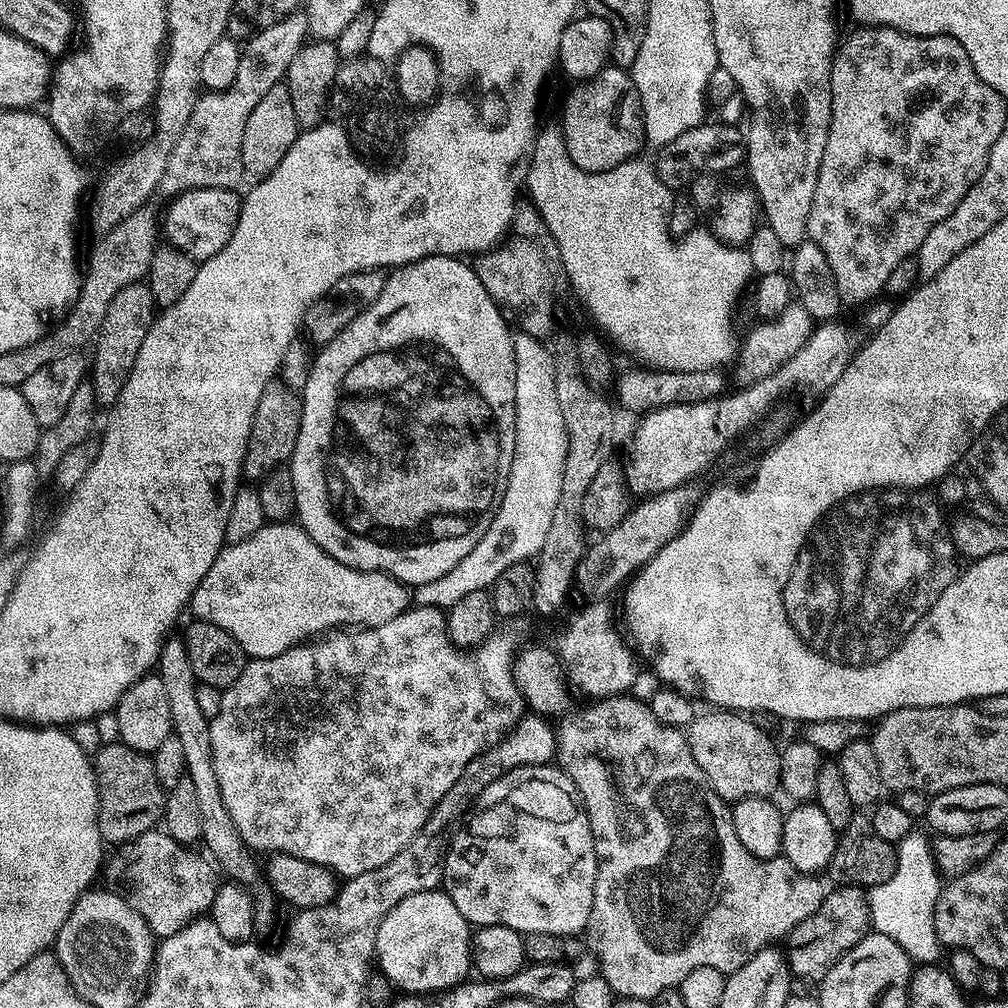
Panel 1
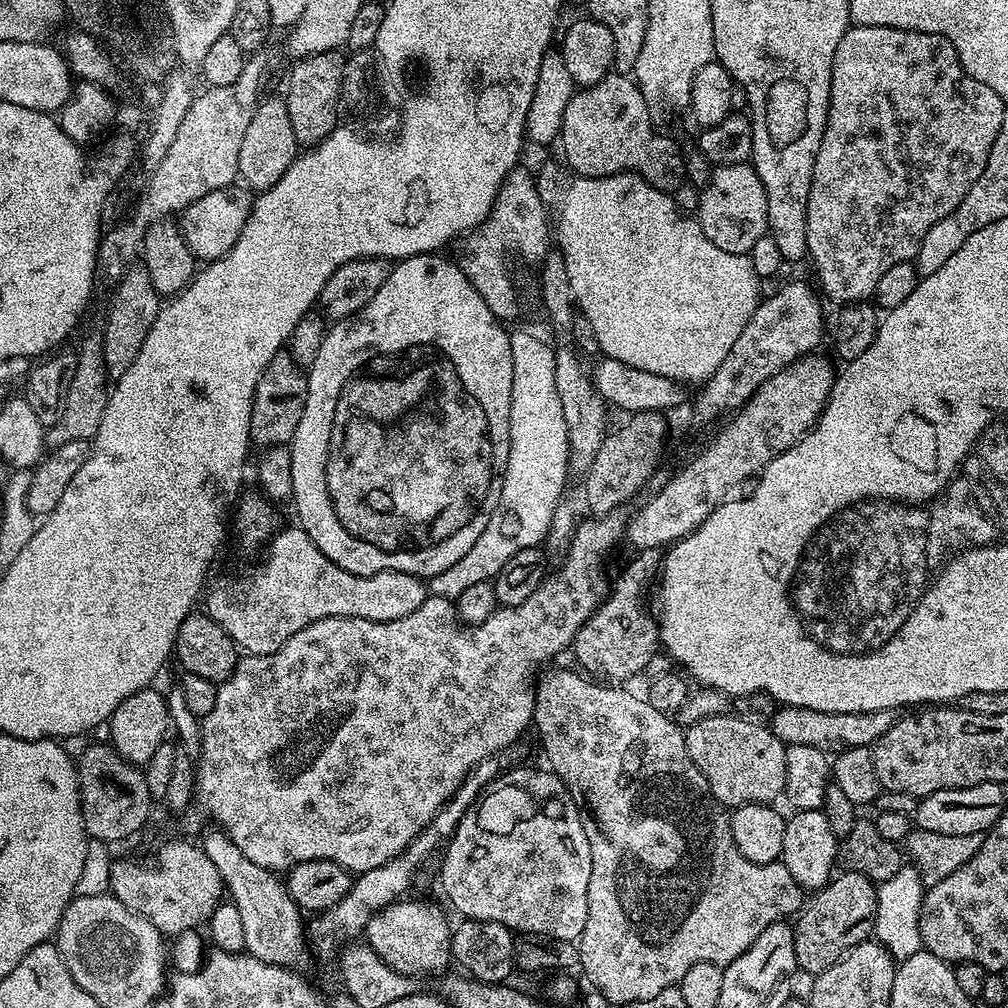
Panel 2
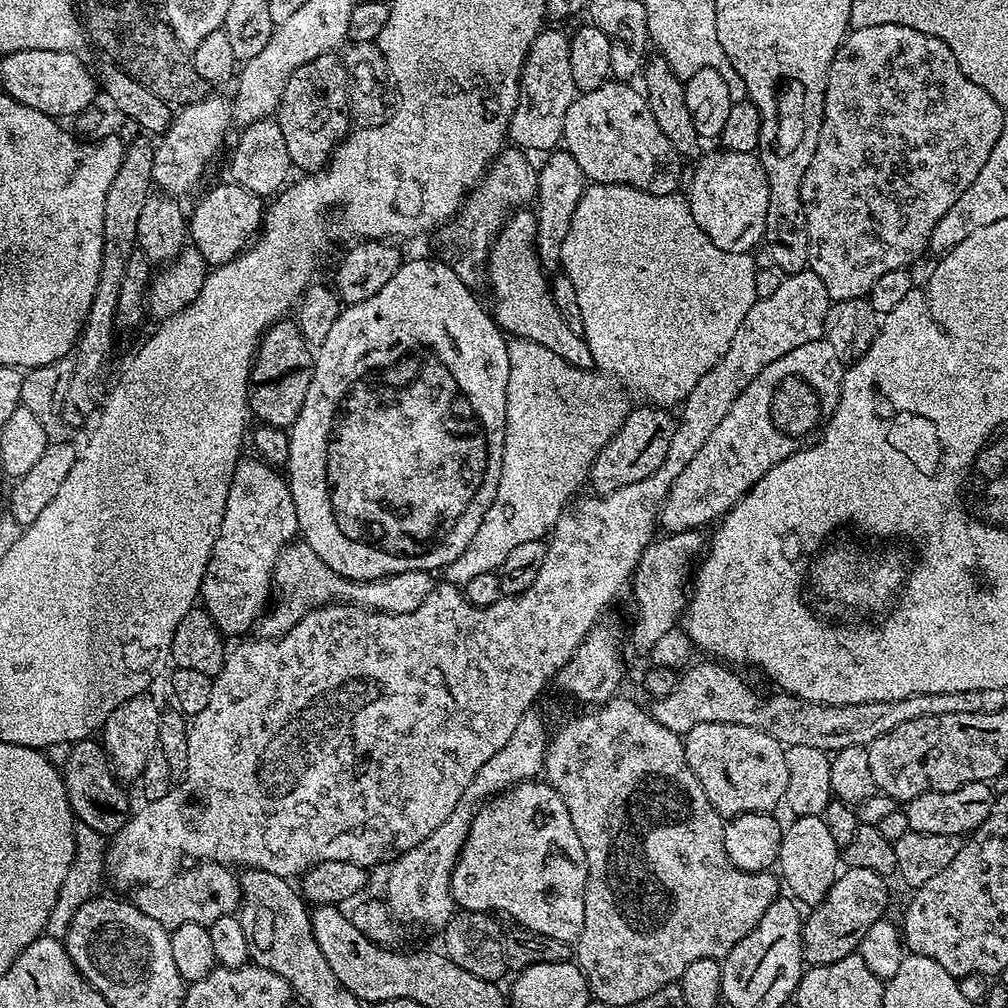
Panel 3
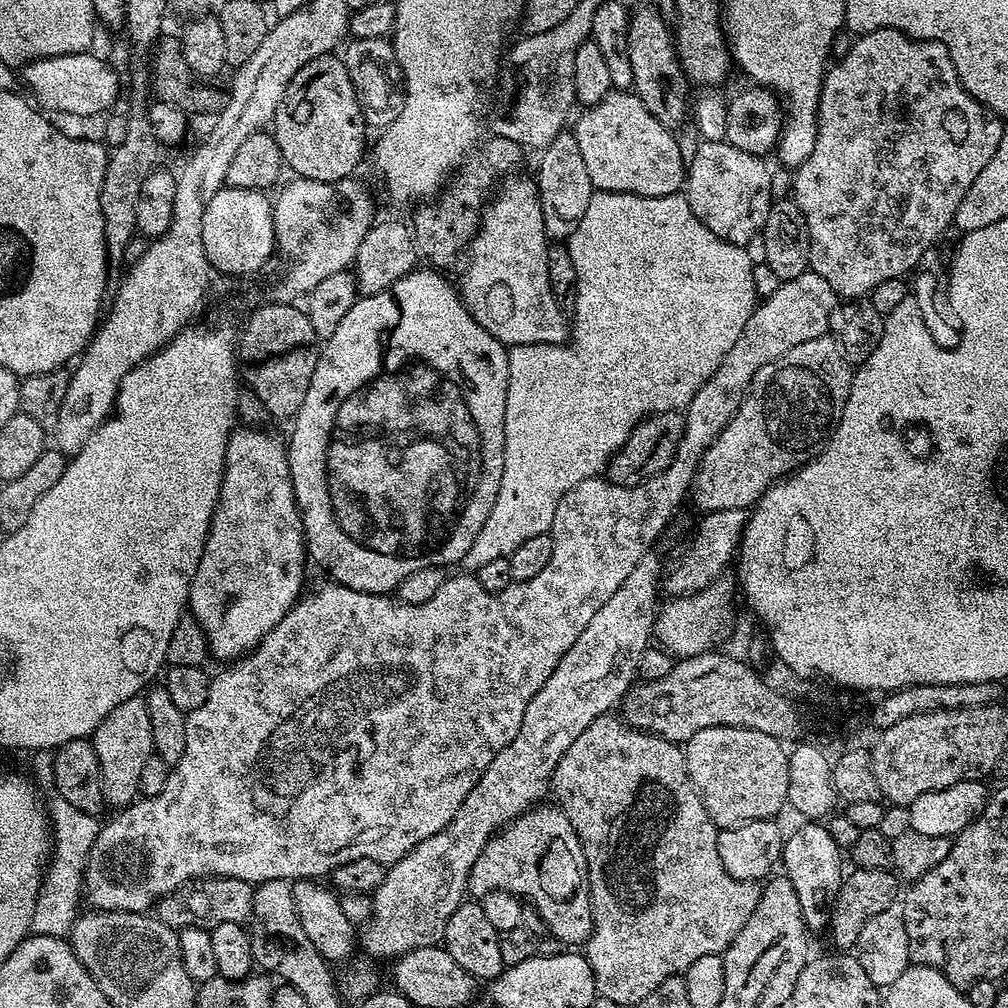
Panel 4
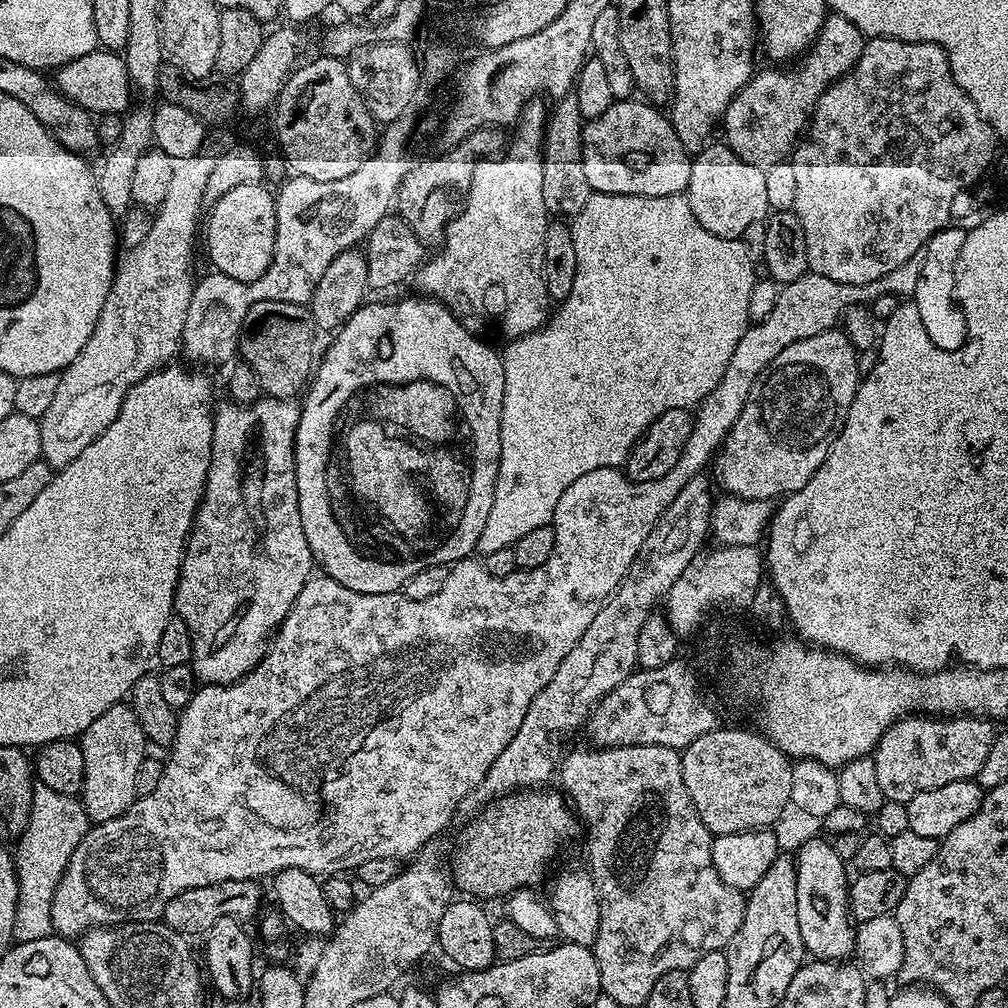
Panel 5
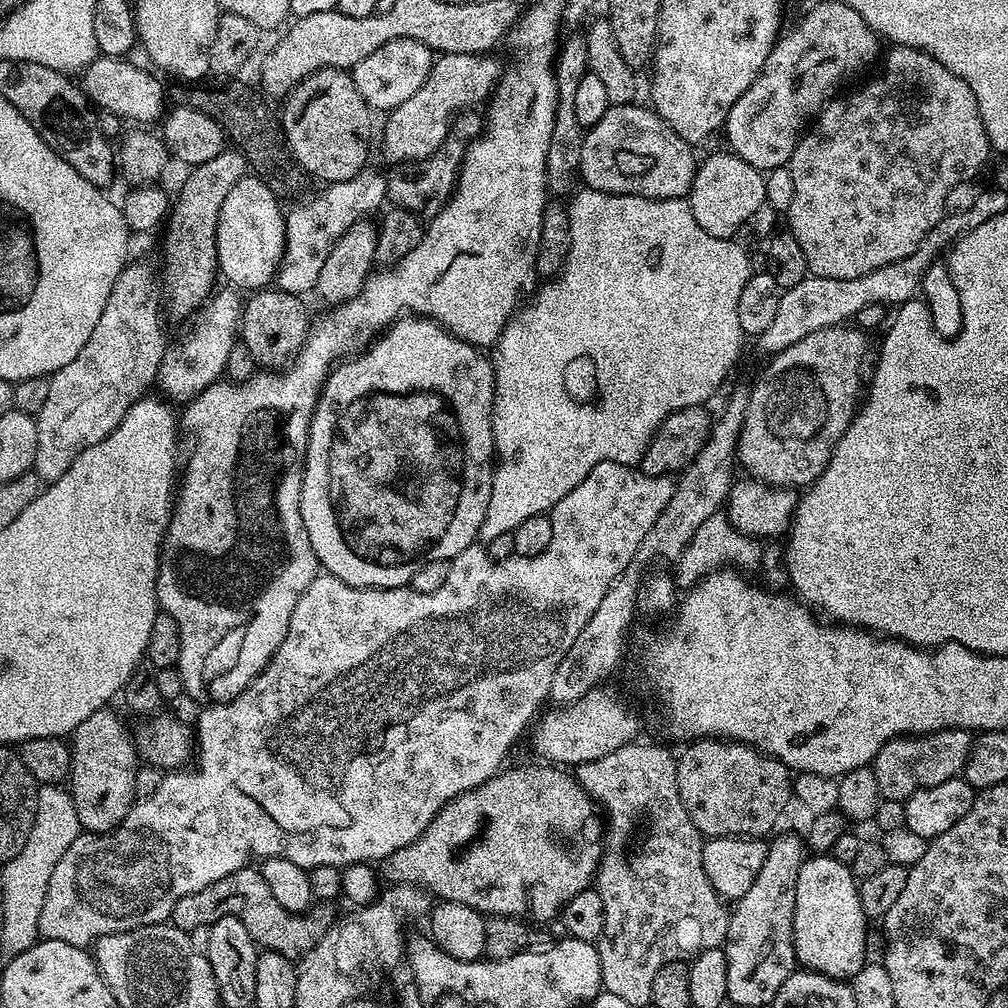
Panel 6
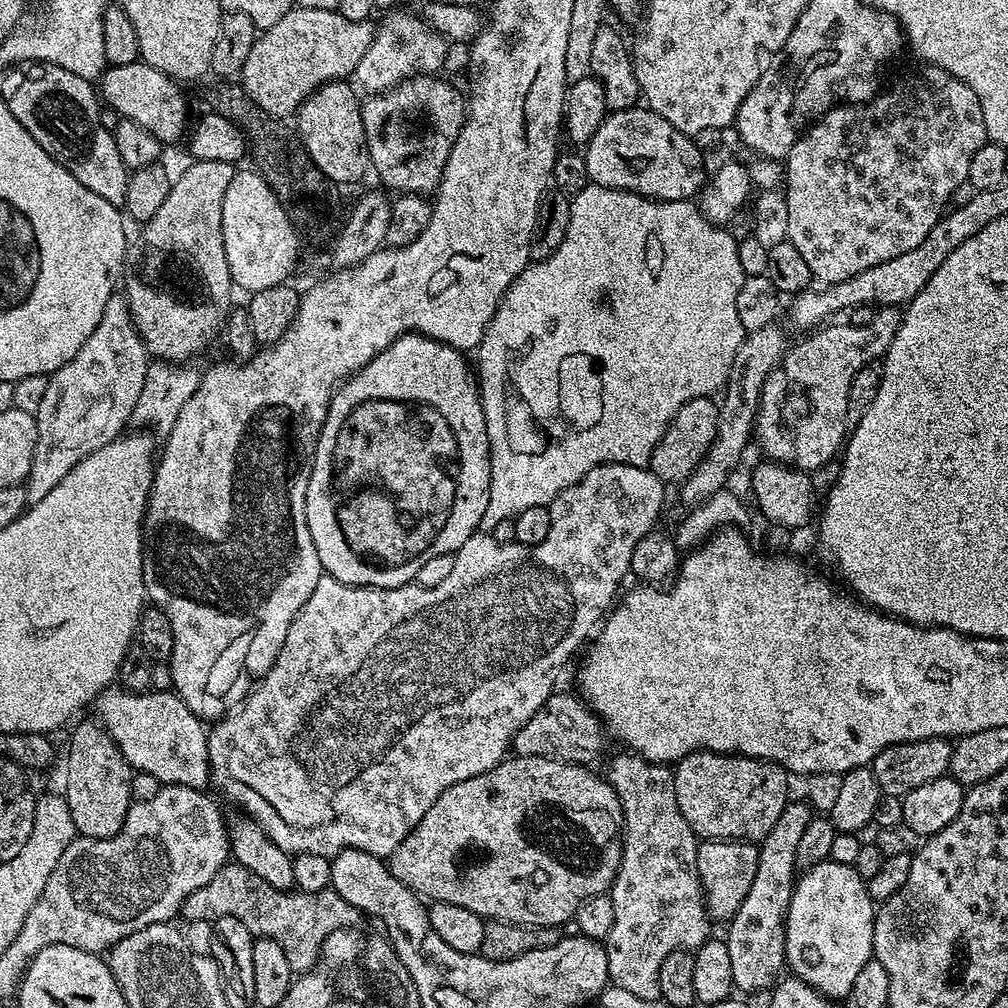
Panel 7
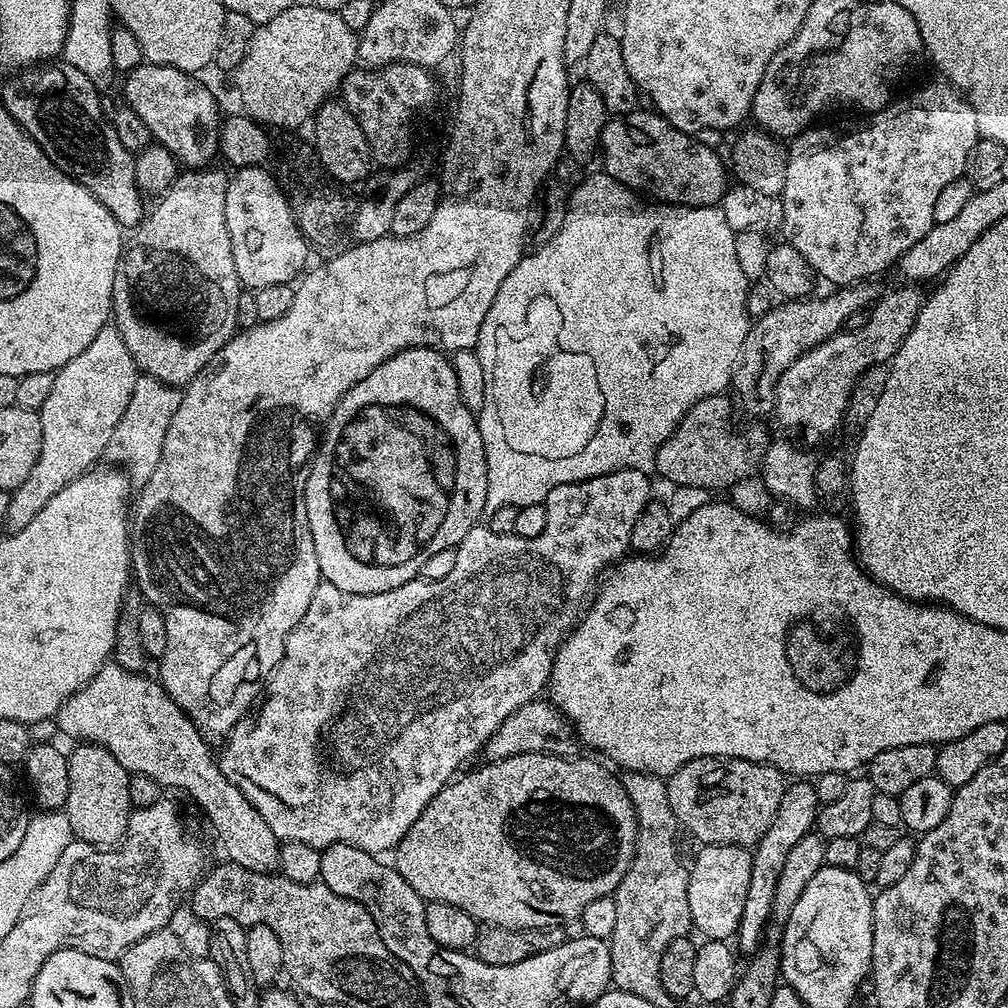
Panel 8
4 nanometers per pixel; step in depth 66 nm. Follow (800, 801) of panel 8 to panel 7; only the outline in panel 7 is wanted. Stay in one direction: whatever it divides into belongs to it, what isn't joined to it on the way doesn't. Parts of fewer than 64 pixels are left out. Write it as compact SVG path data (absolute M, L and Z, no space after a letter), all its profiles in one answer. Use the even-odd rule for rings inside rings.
M790 802L778 814L778 822L766 834L764 840L759 841L758 847L758 871L754 873L754 883L750 885L750 890L746 898L742 901L742 906L732 915L731 920L727 921L728 936L726 943L730 950L730 967L734 969L734 985L744 992L760 992L771 989L777 983L780 971L785 971L786 961L786 934L784 933L784 922L788 919L788 907L792 901L792 889L795 888L798 879L798 869L796 867L796 855L798 854L798 842L802 839L802 830L814 818L814 813L807 803Z

